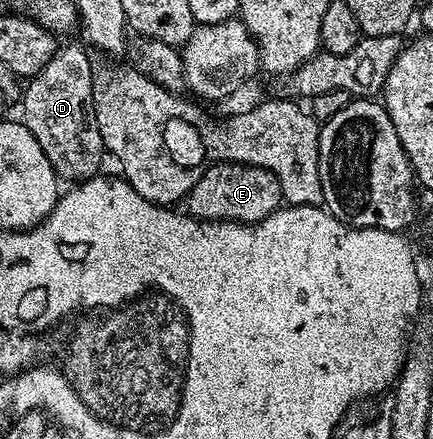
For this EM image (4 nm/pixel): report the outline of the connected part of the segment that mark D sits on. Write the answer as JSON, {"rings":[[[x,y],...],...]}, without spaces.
{"rings":[[[79,44],[56,47],[46,66],[26,81],[21,123],[37,138],[60,181],[82,182],[100,175],[105,149],[95,117],[96,83],[91,60]]]}

